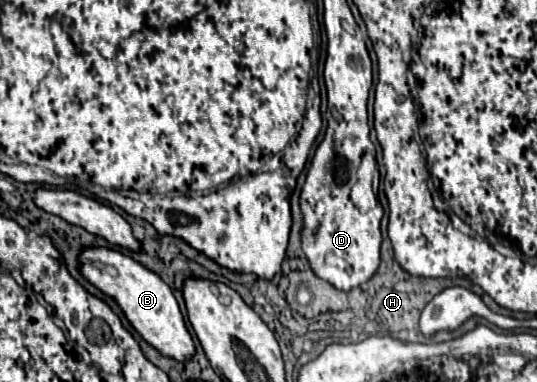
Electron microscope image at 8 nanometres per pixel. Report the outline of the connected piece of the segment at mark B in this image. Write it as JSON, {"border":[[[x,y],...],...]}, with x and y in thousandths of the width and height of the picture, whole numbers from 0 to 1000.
{"border":[[[160,649],[149,665],[153,686],[153,717],[194,770],[209,775],[223,806],[231,812],[238,843],[250,853],[250,864],[302,932],[324,937],[331,948],[350,948],[365,927],[361,890],[343,848],[335,801],[313,754],[313,743],[302,738],[298,723],[246,681],[242,670],[205,654],[205,649]]]}

